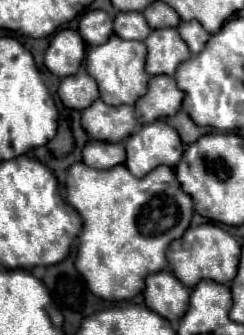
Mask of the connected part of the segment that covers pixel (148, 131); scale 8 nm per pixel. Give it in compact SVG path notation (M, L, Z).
M154 121L140 127L126 141L126 167L132 175L144 177L158 165L176 167L184 145L166 121Z

